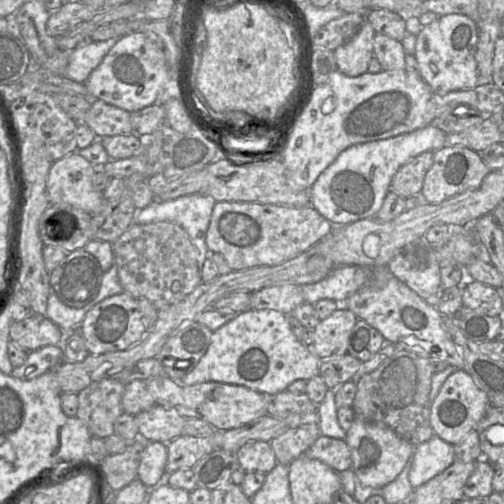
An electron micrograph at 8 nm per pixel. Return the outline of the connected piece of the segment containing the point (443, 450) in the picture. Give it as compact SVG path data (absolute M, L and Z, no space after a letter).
M434 435L428 441L415 445L412 460L408 477L415 489L456 461L454 446Z

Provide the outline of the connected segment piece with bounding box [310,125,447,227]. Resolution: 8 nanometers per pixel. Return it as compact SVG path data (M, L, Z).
M429 125L413 132L404 133L382 140L354 144L342 151L317 178L310 188L310 205L323 217L329 220L333 227L353 223L355 221L374 217L382 207L389 192L390 183L396 172L414 157L432 151L435 152L446 145L447 134Z

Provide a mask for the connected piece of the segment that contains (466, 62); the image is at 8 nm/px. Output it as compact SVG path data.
M461 14L440 16L421 28L416 35L413 55L419 66L419 76L433 93L444 95L449 92L472 89L480 83L475 61L478 41L477 22Z

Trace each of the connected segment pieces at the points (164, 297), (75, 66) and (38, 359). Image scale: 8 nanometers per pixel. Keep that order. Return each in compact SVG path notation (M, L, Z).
M176 223L132 224L112 243L112 249L123 290L148 299L157 309L178 303L202 282L197 250L188 233Z
M119 38L92 41L68 50L69 60L64 76L73 81L85 82Z
M58 345L46 346L29 352L23 365L14 367L11 375L21 380L32 380L63 362L63 350Z

